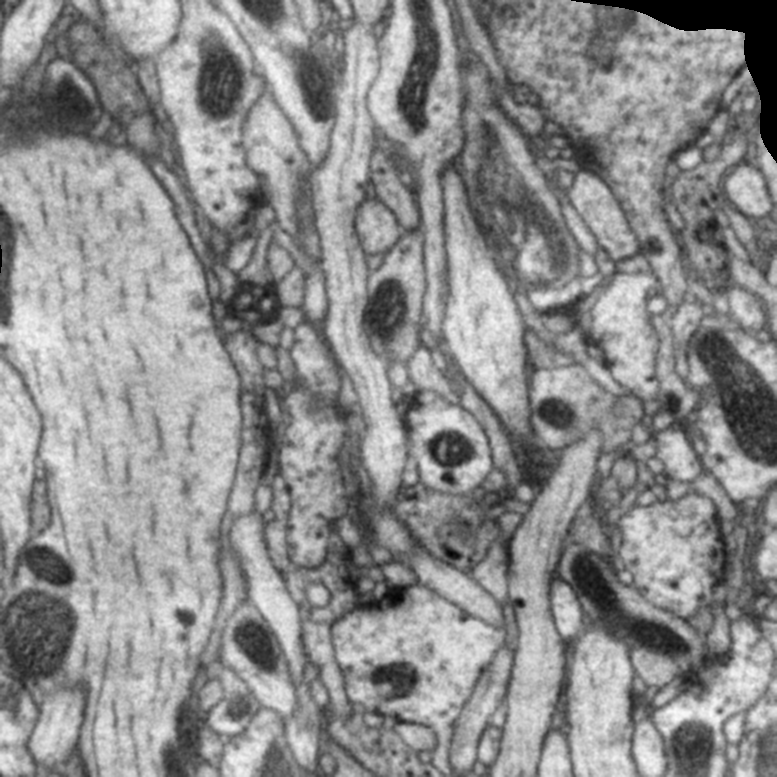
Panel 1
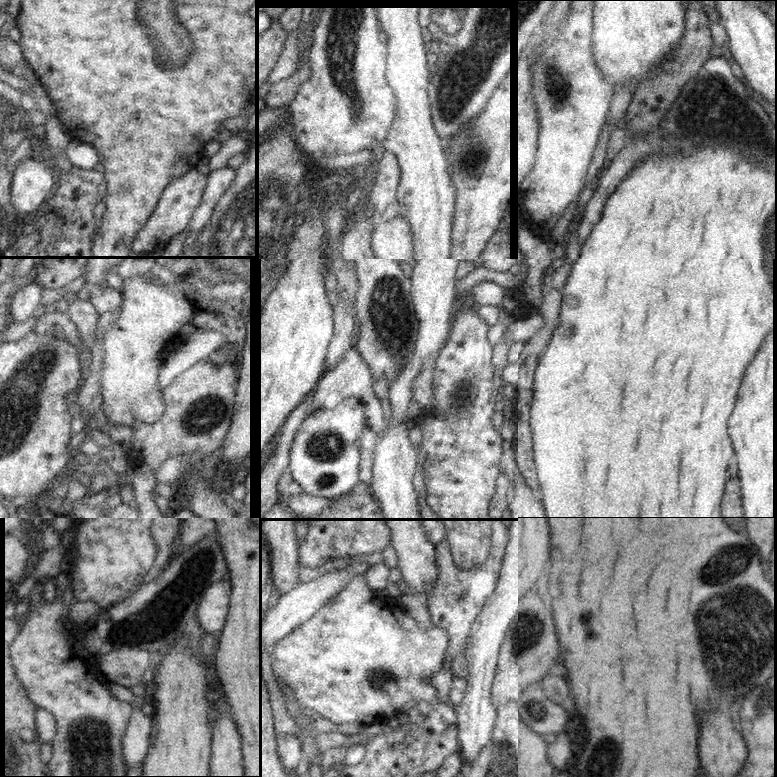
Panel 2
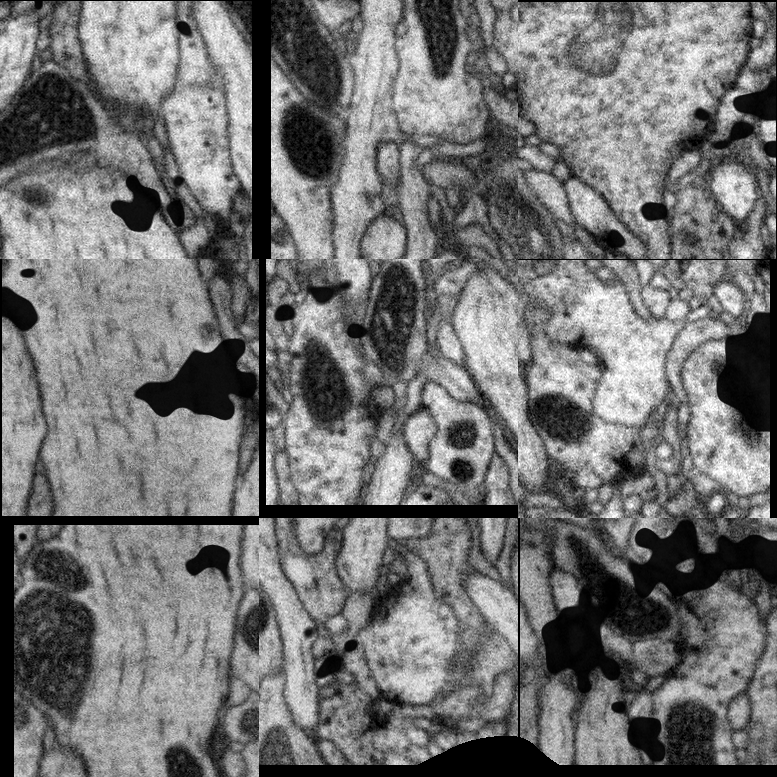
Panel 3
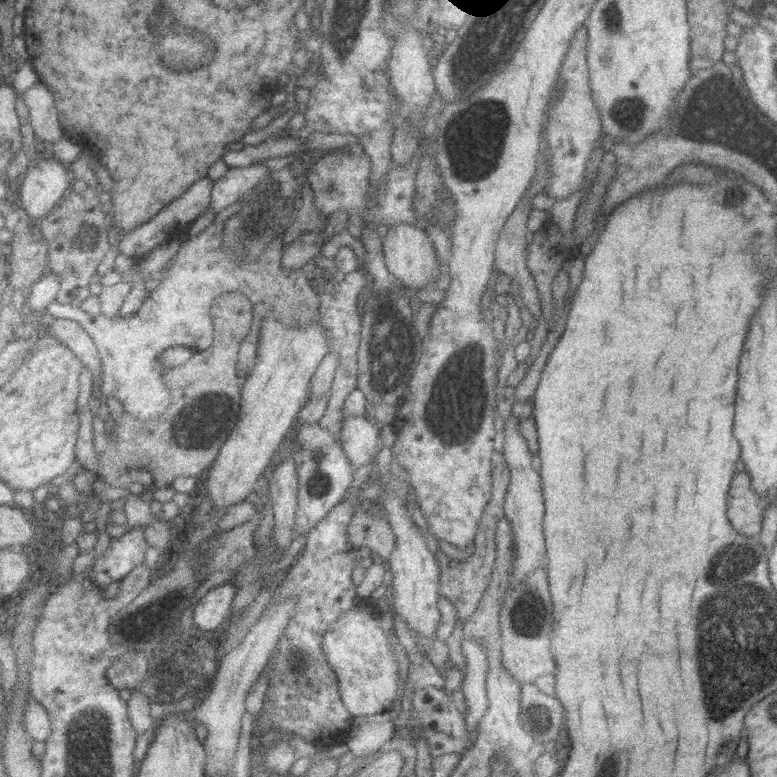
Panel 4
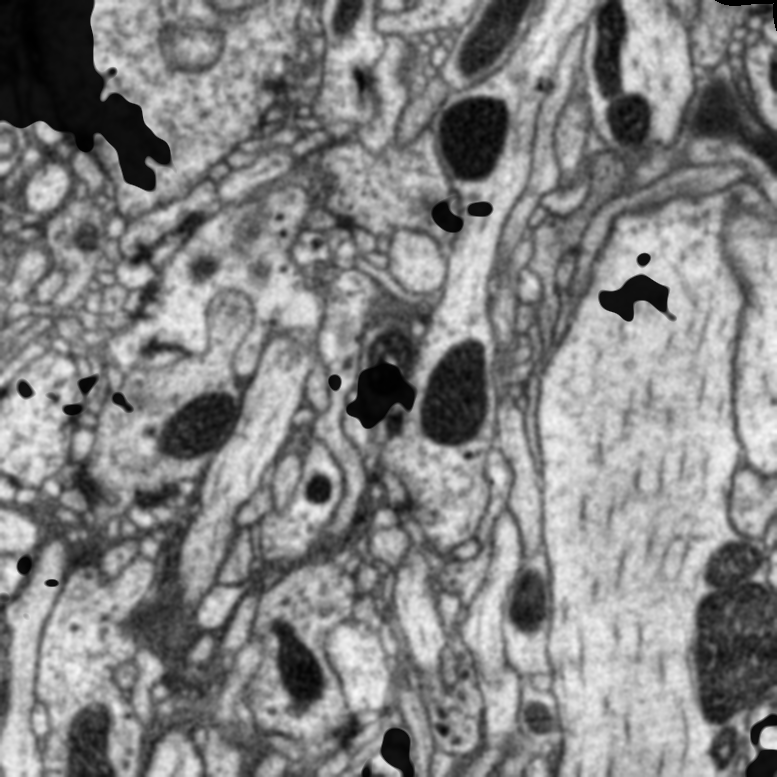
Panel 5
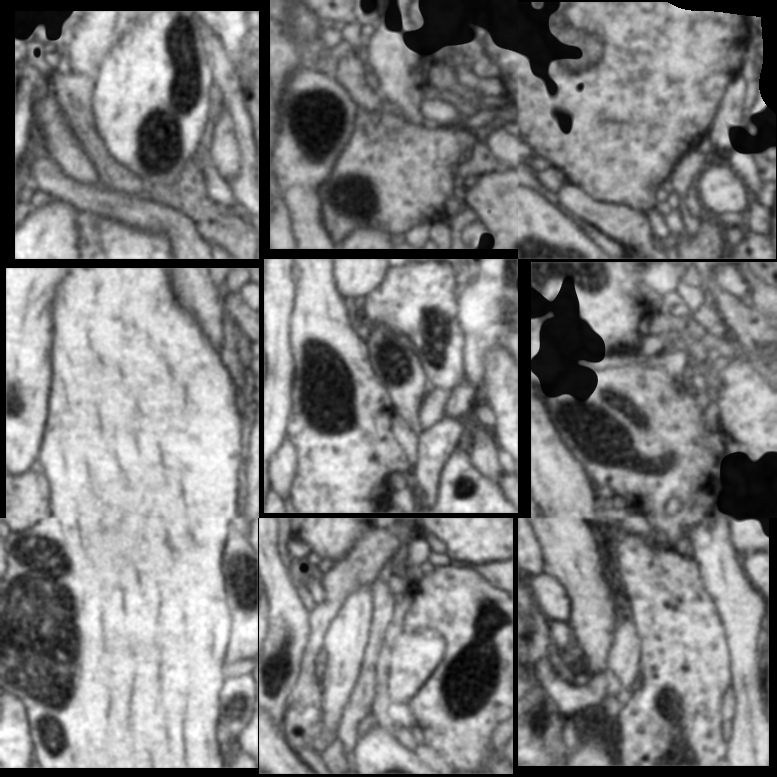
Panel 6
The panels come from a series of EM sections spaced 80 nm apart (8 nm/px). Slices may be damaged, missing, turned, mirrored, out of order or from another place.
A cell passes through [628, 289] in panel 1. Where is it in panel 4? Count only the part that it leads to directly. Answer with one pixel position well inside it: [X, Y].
[177, 313]

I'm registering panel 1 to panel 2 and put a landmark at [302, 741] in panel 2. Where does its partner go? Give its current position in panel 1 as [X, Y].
[476, 738]

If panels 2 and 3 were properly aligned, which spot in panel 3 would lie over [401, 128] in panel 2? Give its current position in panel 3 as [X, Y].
[378, 120]

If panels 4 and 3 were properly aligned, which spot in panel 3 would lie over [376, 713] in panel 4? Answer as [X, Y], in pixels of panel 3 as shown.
[400, 701]

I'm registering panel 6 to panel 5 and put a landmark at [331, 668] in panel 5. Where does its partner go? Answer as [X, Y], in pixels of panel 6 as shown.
[440, 665]

